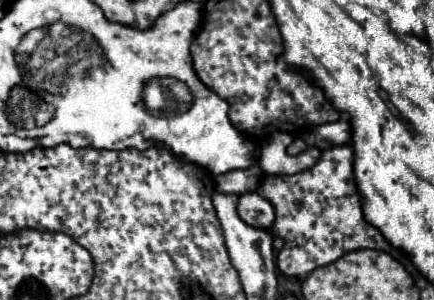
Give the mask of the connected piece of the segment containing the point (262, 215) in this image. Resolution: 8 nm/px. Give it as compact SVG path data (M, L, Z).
M244 193L240 195L240 201L238 201L240 211L244 211L246 215L246 223L252 225L252 227L258 227L258 229L268 229L272 227L274 223L274 207L270 201L266 201L264 197L260 197L258 193Z

